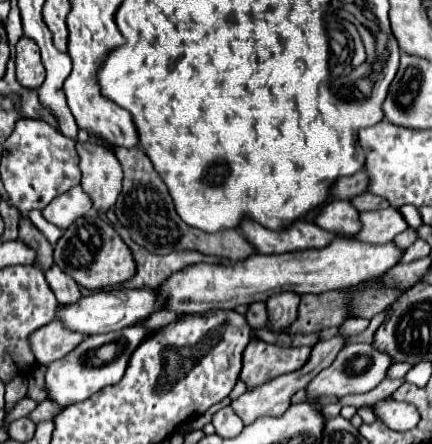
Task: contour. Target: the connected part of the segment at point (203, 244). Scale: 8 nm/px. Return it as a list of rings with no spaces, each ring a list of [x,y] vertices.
[[[115,148],[113,154],[123,166],[123,190],[121,190],[121,200],[117,200],[115,214],[139,246],[147,248],[153,254],[169,254],[175,250],[195,250],[207,256],[229,258],[233,264],[247,260],[251,254],[255,254],[253,244],[249,244],[239,230],[207,234],[185,224],[177,216],[173,200],[167,192],[167,186],[157,174],[157,170],[153,168],[151,160],[145,156],[145,152],[141,152],[139,148],[131,148],[131,150]]]

